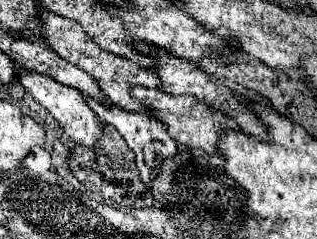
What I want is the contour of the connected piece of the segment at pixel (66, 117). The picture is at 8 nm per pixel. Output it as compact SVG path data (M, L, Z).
M21 71L19 77L21 77L23 87L27 87L29 93L59 121L59 124L65 129L65 133L67 133L68 137L71 137L71 140L80 145L85 145L85 147L91 147L101 139L103 123L95 115L95 111L85 103L81 91L77 91L73 87L67 87L67 85L59 85L57 81L51 81L51 77L43 77L39 73Z

